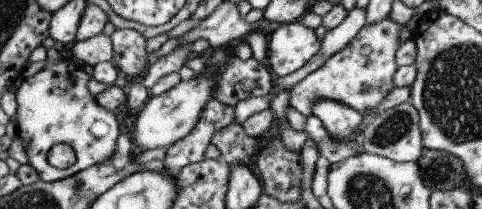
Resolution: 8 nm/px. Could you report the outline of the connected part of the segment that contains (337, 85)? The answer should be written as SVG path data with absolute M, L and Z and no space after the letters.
M389 17L373 24L367 23L341 52L295 85L290 91L292 107L307 118L314 115L312 102L318 99L337 101L363 114L378 108L397 87L394 81L399 68L397 53L403 44L400 31L402 25Z

